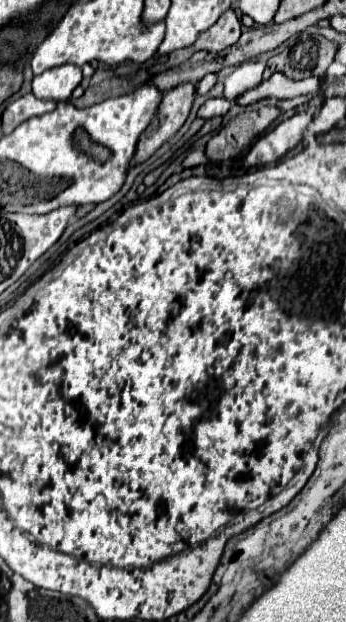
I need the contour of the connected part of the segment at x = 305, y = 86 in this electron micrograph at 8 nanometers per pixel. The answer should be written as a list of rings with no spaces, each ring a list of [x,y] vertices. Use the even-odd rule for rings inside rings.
[[[275,72],[269,80],[261,82],[257,88],[245,92],[237,102],[247,106],[247,104],[255,104],[259,100],[267,100],[267,98],[295,98],[295,96],[311,96],[317,94],[323,86],[323,78],[321,76],[311,76],[307,80],[289,80],[287,76],[283,76],[281,72]]]

